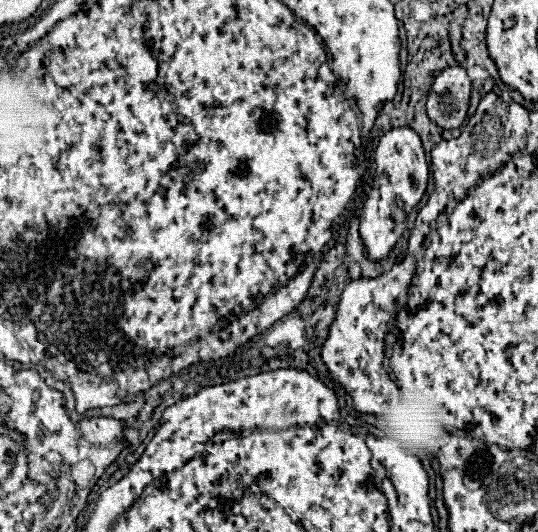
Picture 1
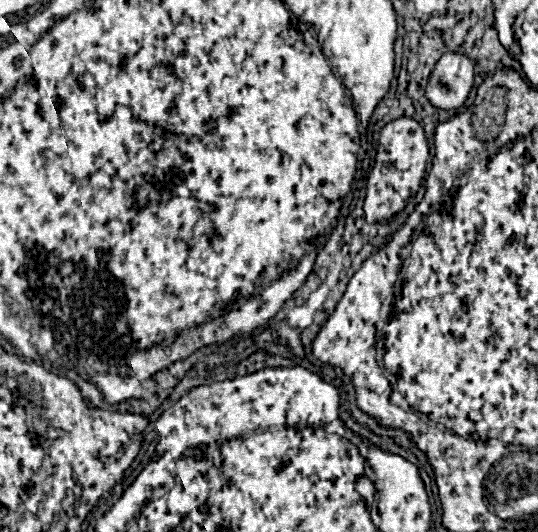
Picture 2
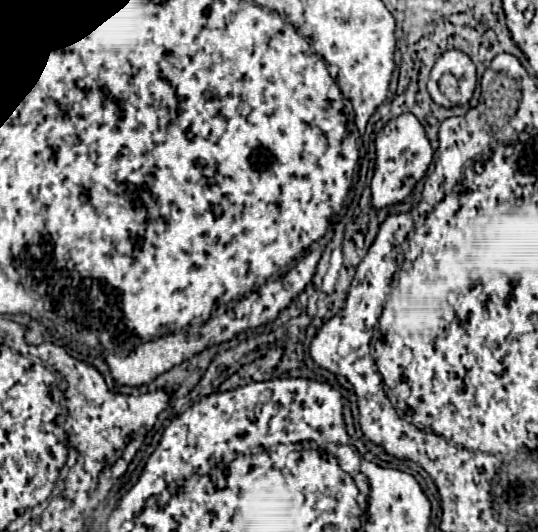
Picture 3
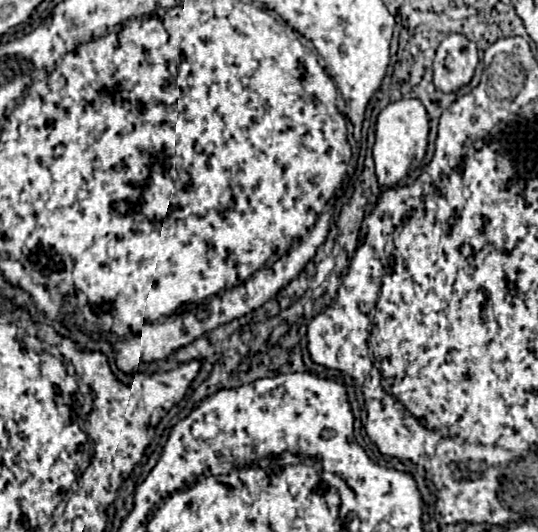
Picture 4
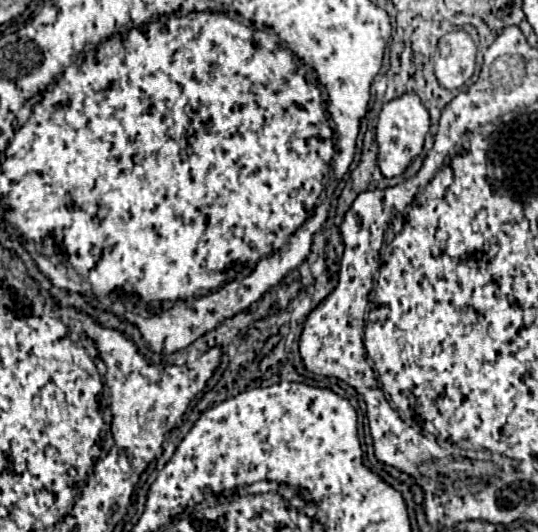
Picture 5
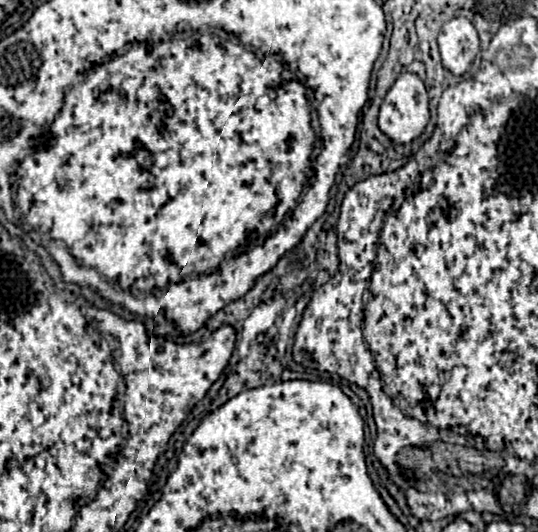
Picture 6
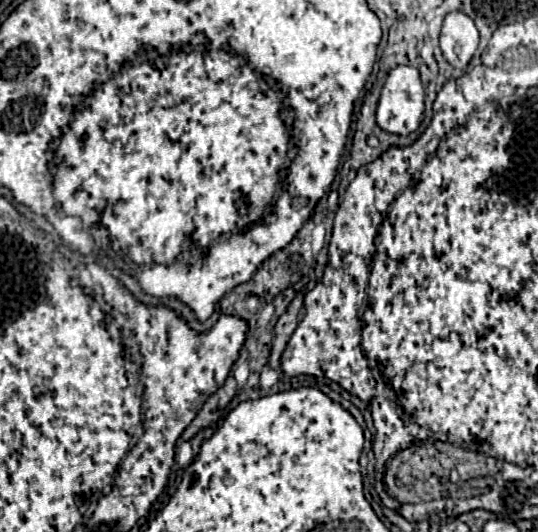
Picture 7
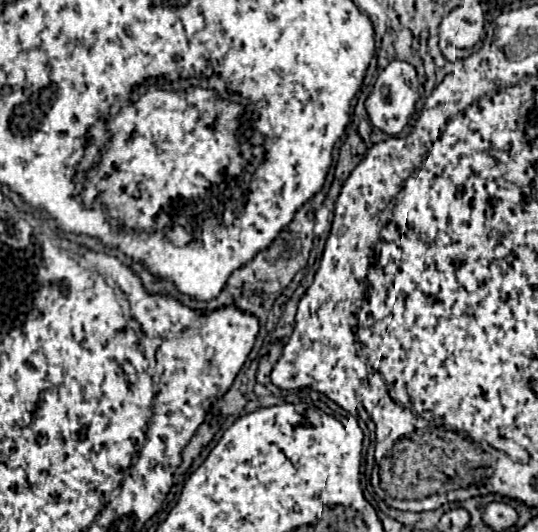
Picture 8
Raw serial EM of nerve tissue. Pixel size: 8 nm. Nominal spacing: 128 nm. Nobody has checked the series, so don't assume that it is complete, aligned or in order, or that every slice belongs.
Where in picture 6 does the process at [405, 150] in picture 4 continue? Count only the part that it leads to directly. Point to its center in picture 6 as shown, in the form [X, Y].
[402, 118]

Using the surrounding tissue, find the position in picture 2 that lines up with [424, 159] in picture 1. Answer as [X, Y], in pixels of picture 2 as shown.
[425, 154]

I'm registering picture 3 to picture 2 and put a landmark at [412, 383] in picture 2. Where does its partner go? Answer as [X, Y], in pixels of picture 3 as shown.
[416, 391]

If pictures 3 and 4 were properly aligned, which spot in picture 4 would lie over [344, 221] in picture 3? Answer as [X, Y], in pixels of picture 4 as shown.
[345, 215]

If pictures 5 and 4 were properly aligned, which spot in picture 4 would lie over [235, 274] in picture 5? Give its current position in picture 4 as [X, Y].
[236, 268]

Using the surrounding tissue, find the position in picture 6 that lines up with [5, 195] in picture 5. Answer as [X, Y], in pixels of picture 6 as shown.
[4, 200]

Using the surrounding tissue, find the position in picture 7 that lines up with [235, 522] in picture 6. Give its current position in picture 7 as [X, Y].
[234, 527]

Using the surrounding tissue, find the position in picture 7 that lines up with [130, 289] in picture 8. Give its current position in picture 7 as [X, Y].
[133, 282]

